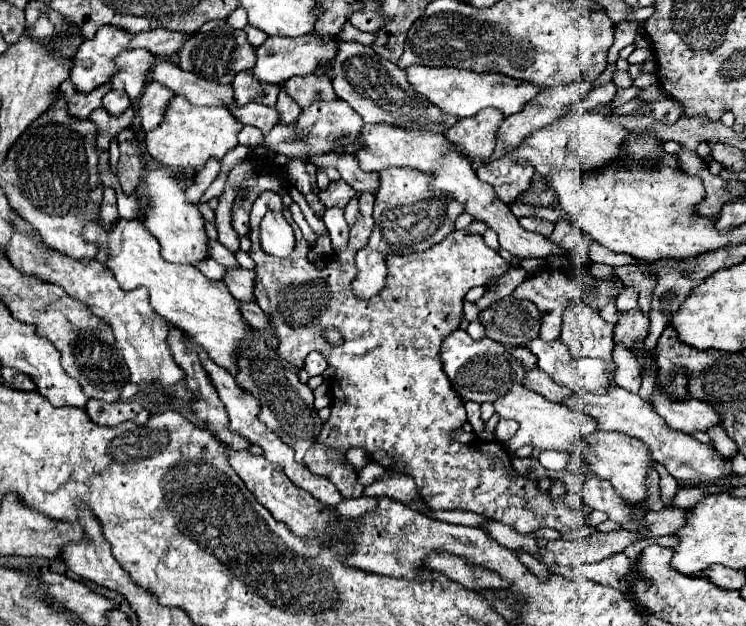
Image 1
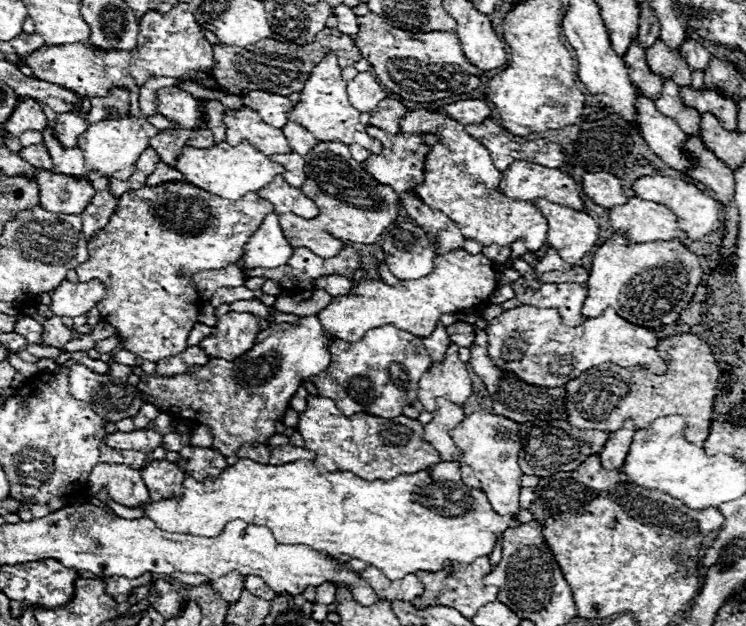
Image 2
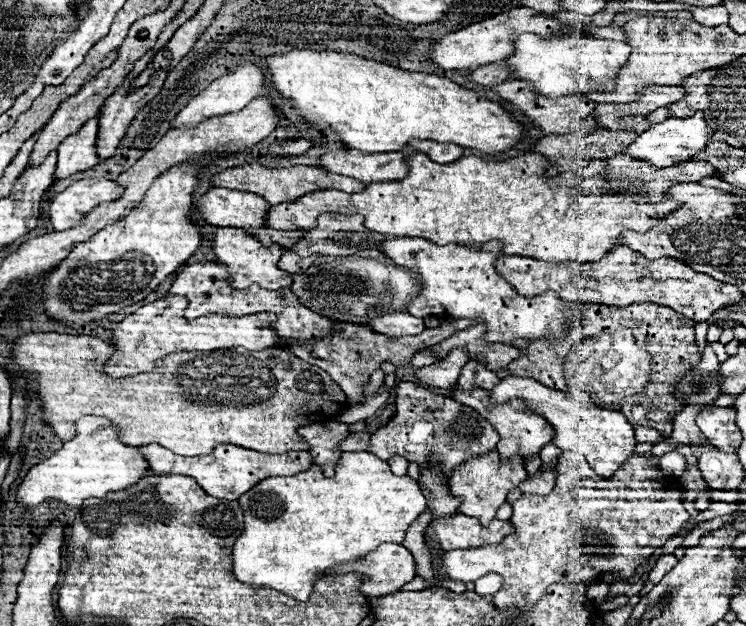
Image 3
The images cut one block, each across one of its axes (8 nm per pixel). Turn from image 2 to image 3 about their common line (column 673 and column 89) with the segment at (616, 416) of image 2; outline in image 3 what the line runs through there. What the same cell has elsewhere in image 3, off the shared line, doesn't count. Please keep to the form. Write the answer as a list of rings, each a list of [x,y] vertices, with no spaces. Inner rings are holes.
[[[32,332],[18,336],[12,342],[10,360],[20,366],[20,374],[34,386],[44,422],[58,438],[72,440],[72,424],[80,416],[104,416],[118,428],[118,438],[126,446],[160,444],[178,456],[204,456],[216,444],[236,444],[264,454],[286,454],[290,450],[308,450],[308,444],[298,436],[296,428],[328,422],[346,408],[342,388],[328,376],[328,372],[306,364],[304,360],[280,348],[246,350],[226,348],[212,352],[174,352],[156,362],[152,372],[142,372],[126,378],[102,376],[100,368],[112,356],[114,348],[94,336],[72,336],[56,332]]]

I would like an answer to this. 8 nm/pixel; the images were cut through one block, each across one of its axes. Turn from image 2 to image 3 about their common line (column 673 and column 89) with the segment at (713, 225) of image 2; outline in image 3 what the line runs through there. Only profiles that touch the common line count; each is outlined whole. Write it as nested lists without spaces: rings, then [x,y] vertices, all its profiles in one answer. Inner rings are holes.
[[[86,178],[68,186],[64,192],[56,194],[50,204],[50,222],[54,230],[68,230],[80,222],[96,204],[116,200],[124,188],[114,180],[106,178]]]

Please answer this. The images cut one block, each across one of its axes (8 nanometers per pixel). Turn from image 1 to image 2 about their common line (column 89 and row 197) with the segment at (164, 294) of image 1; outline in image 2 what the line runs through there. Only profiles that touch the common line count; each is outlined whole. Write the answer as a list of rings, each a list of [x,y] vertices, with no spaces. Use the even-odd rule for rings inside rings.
[[[226,142],[214,144],[214,148],[182,148],[176,160],[176,168],[182,176],[194,186],[212,192],[216,196],[238,200],[248,192],[258,192],[266,184],[274,180],[276,174],[282,174],[284,168],[278,162],[272,162],[266,154],[256,150],[250,142],[240,142],[238,146],[230,146]]]

